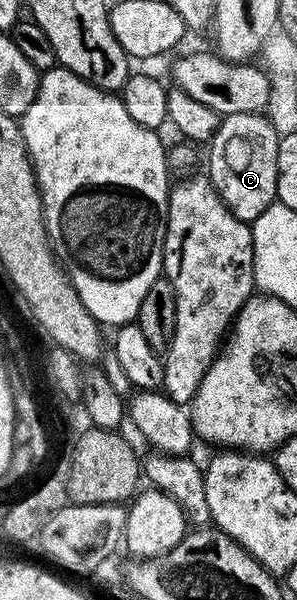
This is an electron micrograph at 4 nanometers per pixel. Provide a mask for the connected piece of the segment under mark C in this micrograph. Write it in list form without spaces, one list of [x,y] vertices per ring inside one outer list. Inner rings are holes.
[[[234,113],[221,118],[208,147],[210,155],[206,157],[206,175],[220,199],[239,220],[251,223],[277,200],[280,139],[265,114]]]

